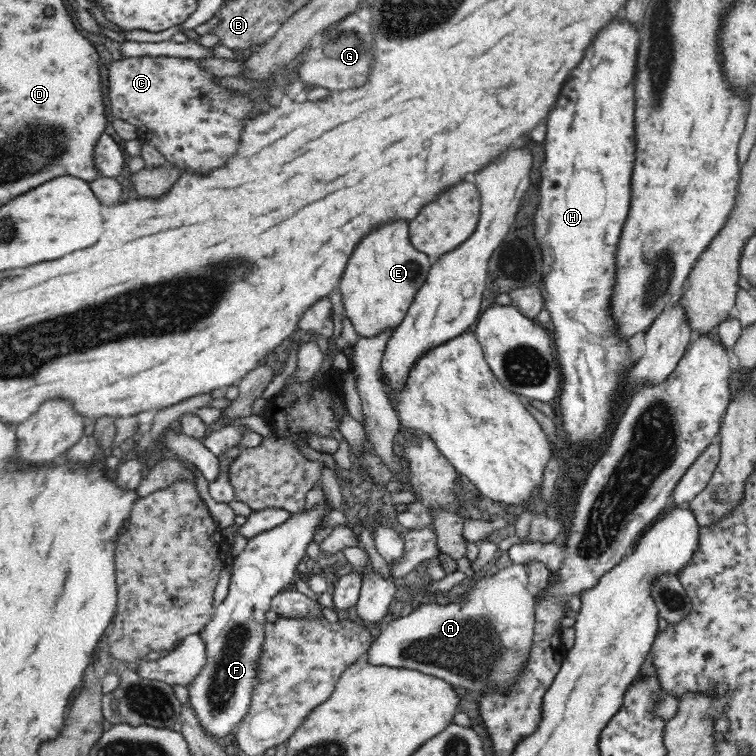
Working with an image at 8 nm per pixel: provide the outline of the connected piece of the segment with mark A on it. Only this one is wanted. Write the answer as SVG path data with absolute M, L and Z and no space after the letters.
M526 563L512 564L495 576L473 583L466 602L458 601L446 606L424 604L407 616L392 620L380 629L363 659L374 666L416 670L474 692L486 692L488 688L502 692L521 674L522 662L528 660L528 650L532 646L536 593L528 583L528 570Z

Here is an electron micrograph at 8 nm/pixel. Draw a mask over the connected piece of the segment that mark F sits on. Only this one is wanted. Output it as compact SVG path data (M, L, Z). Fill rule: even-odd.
M325 494L320 499L321 501L312 508L292 512L286 522L248 539L247 548L244 548L244 551L233 560L228 595L219 606L213 608L210 622L207 622L203 630L199 632L204 641L204 647L206 647L206 664L186 688L189 696L188 703L192 707L198 723L210 737L210 741L224 739L229 734L234 734L235 728L249 713L253 688L260 682L259 658L263 651L266 616L272 608L272 600L279 592L284 591L288 584L293 584L297 580L299 577L297 568L300 562L307 558L308 545L313 542L317 530L321 528L323 518L334 509L331 500Z

